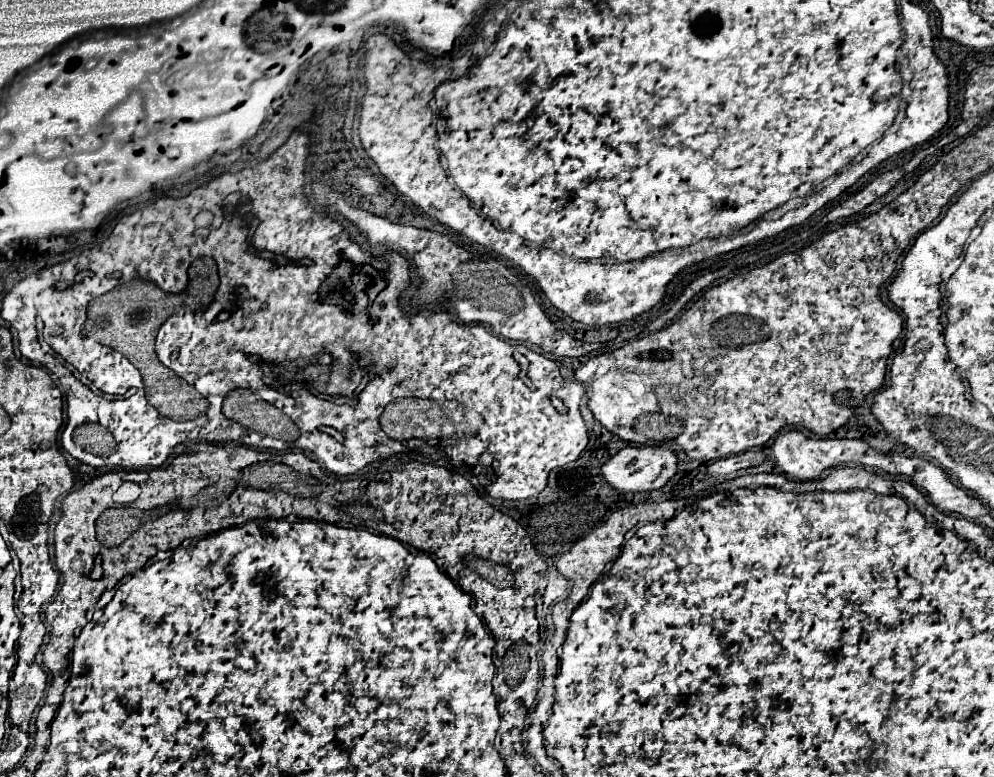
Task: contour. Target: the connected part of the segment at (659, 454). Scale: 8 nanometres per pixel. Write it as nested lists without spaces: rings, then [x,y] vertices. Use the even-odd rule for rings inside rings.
[[[643,446],[643,448],[623,448],[605,466],[605,480],[625,492],[647,492],[663,488],[677,474],[677,456],[669,446]]]

